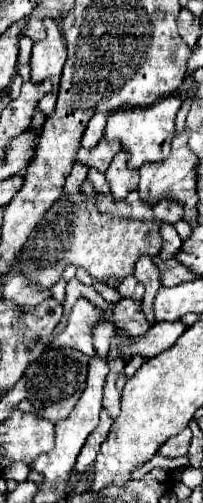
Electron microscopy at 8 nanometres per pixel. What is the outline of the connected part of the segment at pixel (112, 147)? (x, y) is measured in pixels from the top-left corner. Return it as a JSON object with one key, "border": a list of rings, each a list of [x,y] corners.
{"border":[[[101,139],[93,149],[79,149],[77,161],[87,165],[89,169],[97,169],[99,173],[105,173],[113,157],[121,151],[119,143],[109,143],[107,139]]]}

